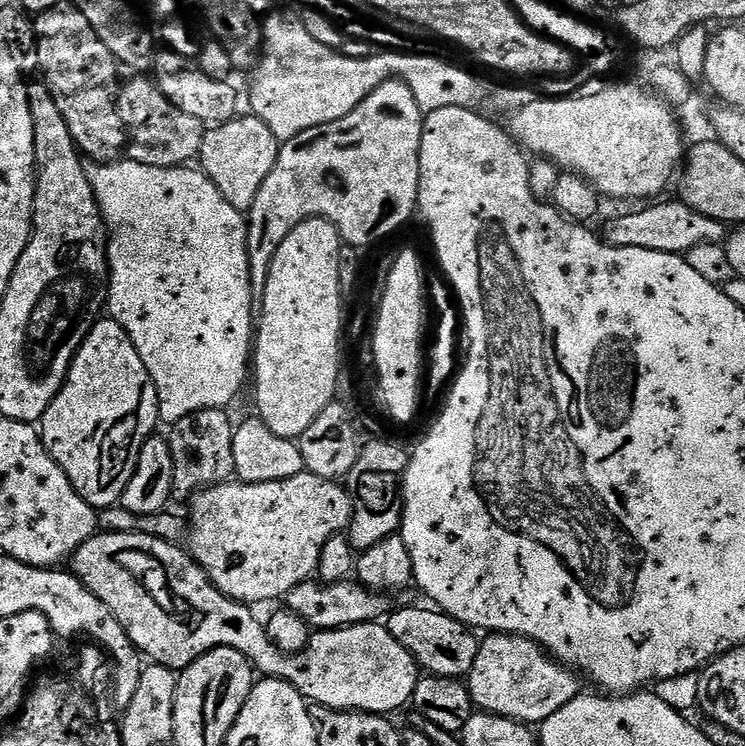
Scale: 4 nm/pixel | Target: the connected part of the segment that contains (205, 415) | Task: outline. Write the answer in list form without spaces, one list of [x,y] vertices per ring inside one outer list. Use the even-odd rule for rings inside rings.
[[[207,408],[194,414],[186,414],[177,424],[171,425],[172,436],[167,437],[170,454],[174,458],[174,482],[172,490],[175,499],[187,501],[196,493],[215,484],[231,481],[234,476],[234,420],[223,408]]]

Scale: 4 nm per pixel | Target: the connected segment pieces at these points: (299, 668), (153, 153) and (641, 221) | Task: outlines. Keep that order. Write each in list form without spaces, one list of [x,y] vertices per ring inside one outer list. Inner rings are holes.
[[[101,531],[99,534],[91,536],[86,542],[82,542],[82,546],[78,546],[76,553],[70,558],[70,571],[73,576],[77,576],[89,590],[91,590],[98,599],[110,610],[110,614],[114,614],[114,618],[118,618],[118,622],[126,630],[126,634],[130,638],[130,642],[136,648],[136,651],[143,654],[149,661],[157,664],[164,664],[173,670],[183,670],[188,665],[194,663],[202,654],[206,654],[212,648],[233,648],[238,650],[254,665],[255,671],[261,677],[271,678],[274,680],[284,680],[290,686],[294,686],[301,692],[305,700],[313,705],[322,708],[331,708],[333,712],[370,712],[373,714],[392,714],[388,712],[396,712],[399,708],[408,708],[412,703],[412,695],[414,694],[414,686],[418,686],[422,675],[422,669],[417,664],[415,658],[410,654],[410,650],[406,650],[406,646],[402,646],[392,635],[388,633],[387,627],[383,623],[373,622],[371,624],[355,624],[349,628],[326,628],[323,630],[313,631],[312,637],[309,638],[308,644],[300,652],[282,652],[278,650],[270,642],[268,637],[268,629],[263,623],[256,621],[256,616],[251,607],[246,604],[240,604],[236,600],[232,600],[226,594],[222,594],[222,590],[218,590],[212,585],[212,580],[205,574],[204,567],[193,560],[191,555],[179,543],[163,540],[162,538],[154,538],[150,534],[142,534],[141,532],[106,532]]]
[[[132,78],[122,88],[126,111],[126,156],[134,162],[159,168],[179,168],[195,161],[200,154],[206,125],[198,118],[178,110],[148,78]]]
[[[666,201],[654,202],[641,207],[644,208],[642,210],[610,219],[602,231],[604,242],[616,248],[658,250],[659,253],[683,255],[698,245],[720,244],[727,239],[727,225],[698,214],[692,207],[683,204],[683,201]]]

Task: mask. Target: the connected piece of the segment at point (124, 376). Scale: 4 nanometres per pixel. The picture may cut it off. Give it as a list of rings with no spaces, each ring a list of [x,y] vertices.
[[[101,318],[90,330],[72,359],[72,365],[60,393],[50,402],[38,431],[44,448],[62,466],[66,478],[78,490],[80,497],[93,508],[103,510],[121,503],[126,486],[136,469],[138,454],[148,437],[157,431],[160,403],[154,382],[130,338],[117,320]]]

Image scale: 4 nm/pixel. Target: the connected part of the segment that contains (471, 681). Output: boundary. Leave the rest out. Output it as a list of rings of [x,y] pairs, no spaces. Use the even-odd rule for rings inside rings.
[[[493,632],[480,640],[478,658],[466,677],[468,693],[479,711],[539,726],[549,720],[562,706],[581,695],[581,677],[573,669],[553,660],[539,644],[525,636]]]

